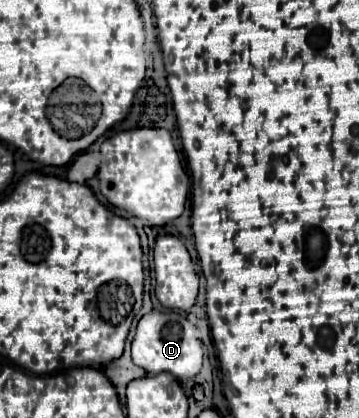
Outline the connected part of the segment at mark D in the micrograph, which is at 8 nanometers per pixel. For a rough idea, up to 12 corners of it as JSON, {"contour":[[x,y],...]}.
{"contour":[[149,312],[131,342],[147,374],[201,370],[197,328],[179,312]]}

